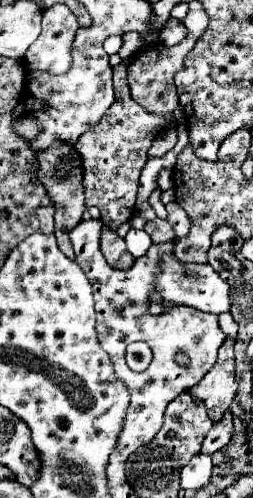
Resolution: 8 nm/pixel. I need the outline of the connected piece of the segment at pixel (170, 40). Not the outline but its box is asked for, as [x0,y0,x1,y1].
[159,17,187,46]

